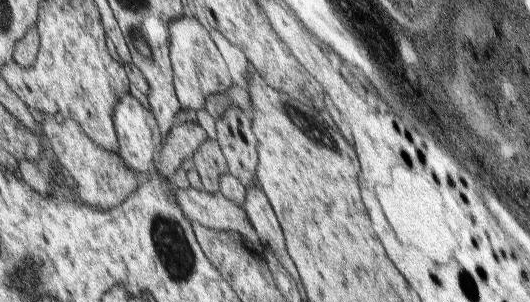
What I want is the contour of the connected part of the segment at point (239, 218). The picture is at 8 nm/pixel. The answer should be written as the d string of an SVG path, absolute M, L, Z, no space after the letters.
M192 187L178 188L175 190L175 198L191 223L197 222L212 230L237 232L252 244L255 252L264 254L265 247L250 224L245 209L225 197L220 191L212 194Z

